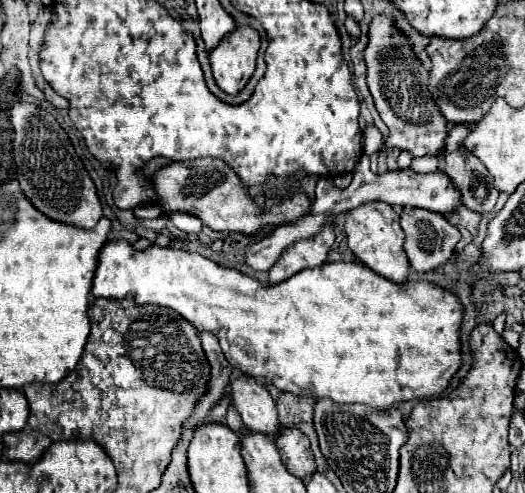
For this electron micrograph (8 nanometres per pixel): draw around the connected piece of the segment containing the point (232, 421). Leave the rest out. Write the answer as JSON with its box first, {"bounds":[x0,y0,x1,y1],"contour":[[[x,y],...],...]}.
{"bounds":[226,407,250,435],"contour":[[[230,407],[230,409],[228,409],[228,413],[226,413],[226,425],[228,425],[232,431],[240,433],[240,435],[246,435],[246,433],[250,433],[250,429],[242,425],[242,421],[240,421],[238,413],[236,413],[232,407]]]}

